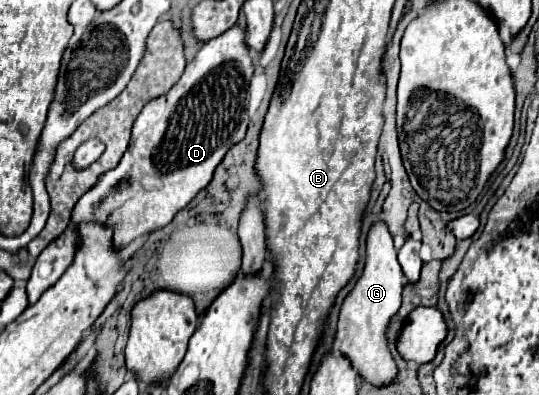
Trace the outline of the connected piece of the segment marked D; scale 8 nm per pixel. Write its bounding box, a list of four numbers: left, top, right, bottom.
[26,25,252,305]

